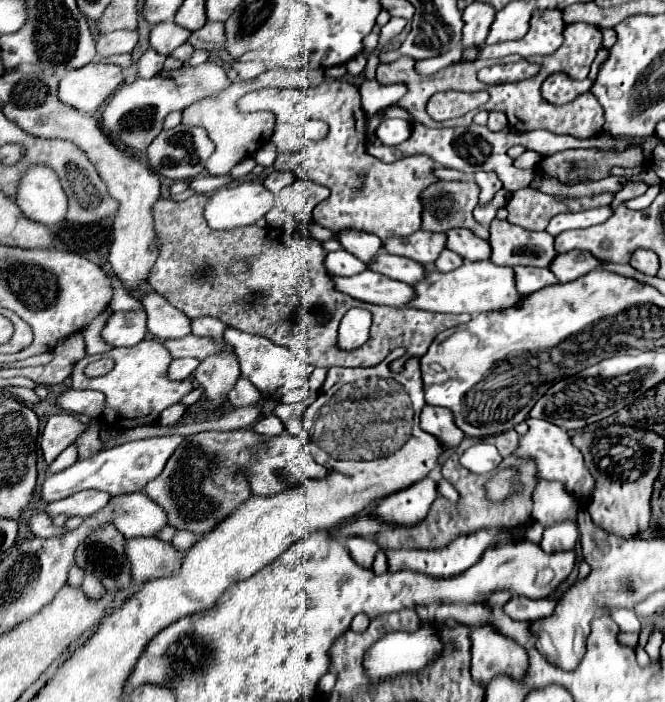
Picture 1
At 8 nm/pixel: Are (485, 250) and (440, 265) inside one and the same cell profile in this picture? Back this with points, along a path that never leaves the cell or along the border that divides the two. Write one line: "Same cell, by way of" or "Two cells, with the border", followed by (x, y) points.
Two cells, with the border (446, 248), (450, 249), (451, 251), (454, 251), (456, 254), (459, 254), (464, 259), (464, 261)

